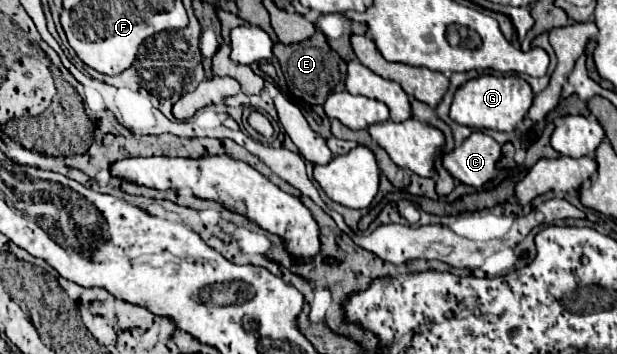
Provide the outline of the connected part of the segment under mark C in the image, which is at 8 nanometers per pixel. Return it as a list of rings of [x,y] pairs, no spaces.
[[[474,131],[460,147],[444,155],[442,165],[448,173],[470,187],[482,187],[494,179],[500,169],[496,167],[502,159],[502,145],[496,143],[490,135]]]

